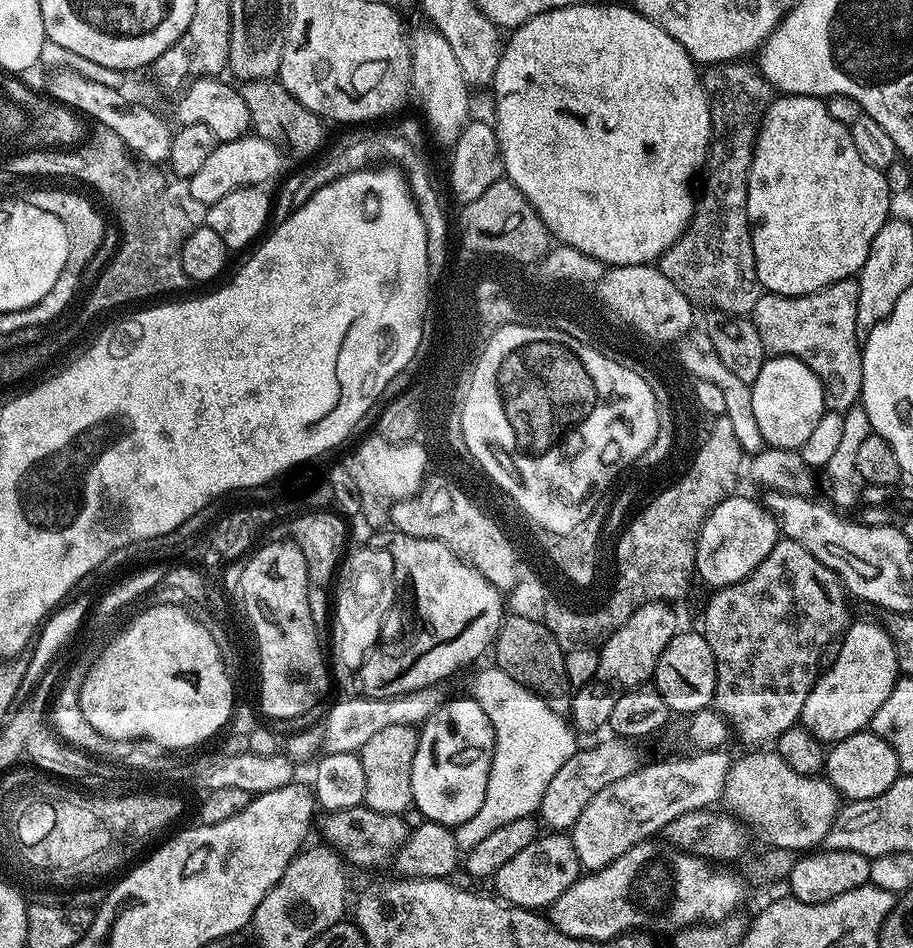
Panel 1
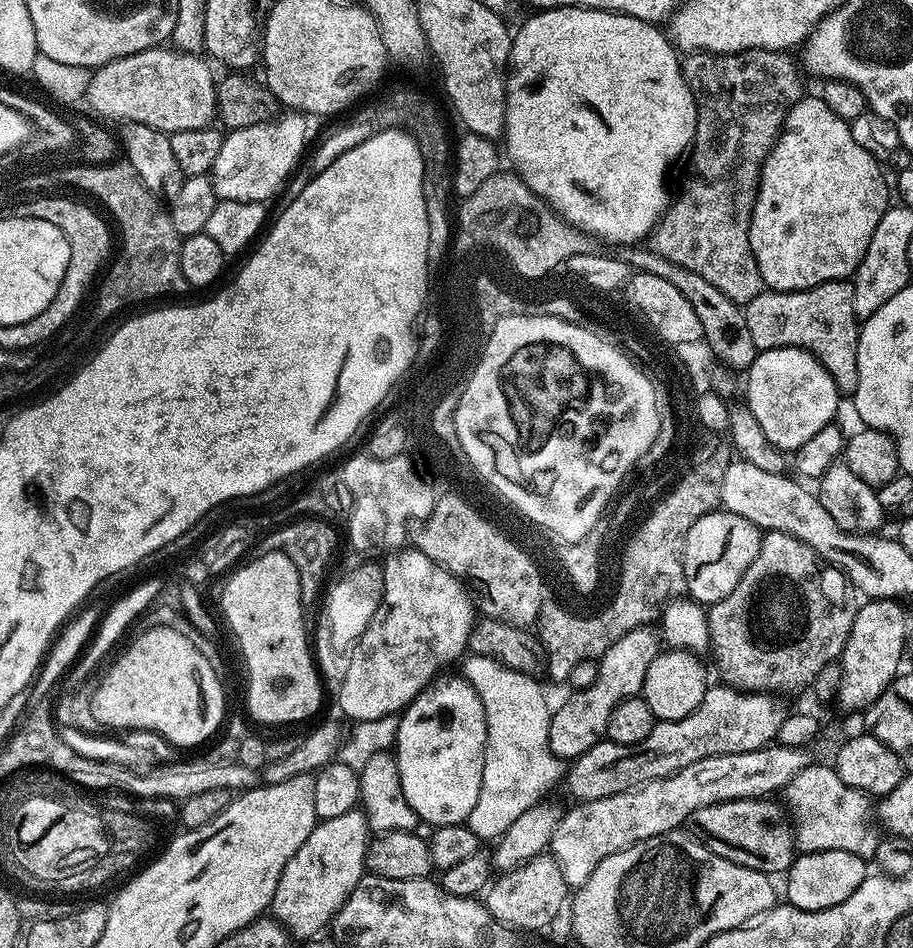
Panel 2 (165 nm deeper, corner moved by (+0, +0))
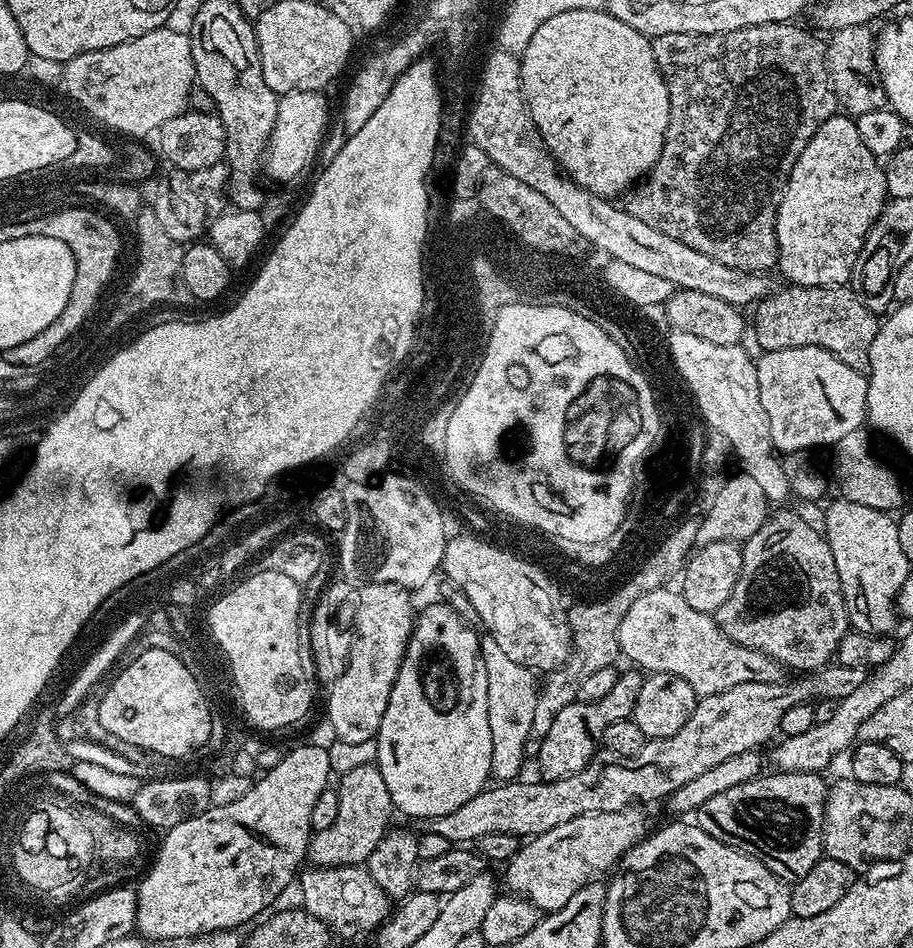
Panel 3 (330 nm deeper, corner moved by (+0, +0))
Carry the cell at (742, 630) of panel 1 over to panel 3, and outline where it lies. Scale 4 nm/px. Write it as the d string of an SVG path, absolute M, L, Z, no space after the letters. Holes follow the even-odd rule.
M791 510L773 511L769 515L768 521L750 539L743 541L742 551L744 557L742 558L742 570L738 574L738 582L734 586L730 598L726 598L726 602L722 602L722 606L718 606L718 610L714 614L715 622L722 630L722 634L726 634L726 638L734 638L734 642L738 642L742 646L750 646L750 650L762 650L762 654L774 658L785 669L797 668L795 671L800 674L815 672L817 668L825 667L835 657L838 642L842 642L842 638L850 630L850 625L842 586L838 582L838 566L834 566L834 554L830 554L830 546L824 533L813 530L811 526L806 526L806 522L802 522L802 518L798 518L798 514L794 514Z

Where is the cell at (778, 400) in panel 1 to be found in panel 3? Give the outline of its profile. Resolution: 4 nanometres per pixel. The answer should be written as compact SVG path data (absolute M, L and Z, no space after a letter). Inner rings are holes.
M814 346L764 352L761 357L756 360L758 394L762 394L762 410L766 410L766 418L770 418L770 438L774 442L777 452L781 454L787 454L787 452L804 452L807 448L820 448L823 444L835 446L839 440L846 438L846 434L858 430L865 423L868 414L868 377L865 373L858 370L850 370L850 366L846 366L846 362L842 362L834 354L830 354L826 350L815 348Z

